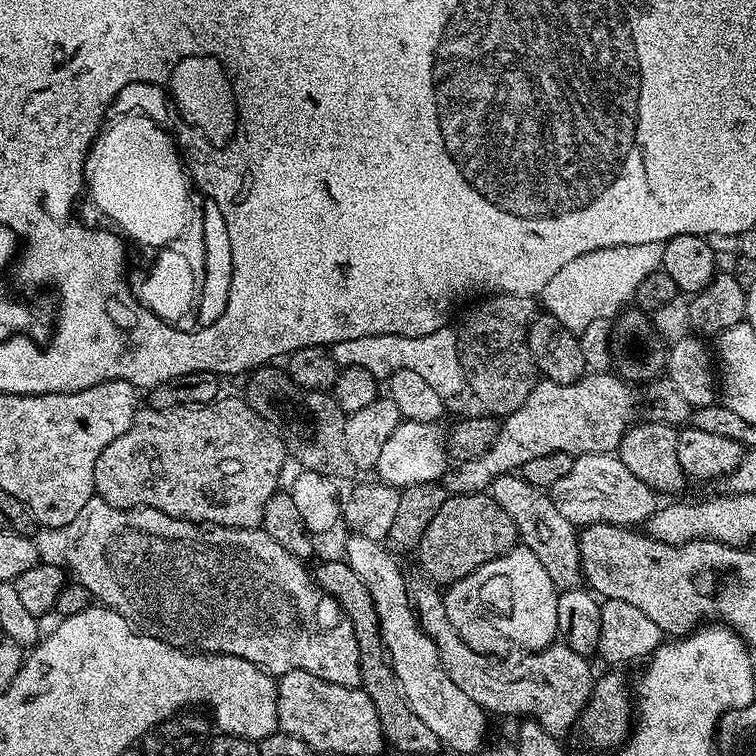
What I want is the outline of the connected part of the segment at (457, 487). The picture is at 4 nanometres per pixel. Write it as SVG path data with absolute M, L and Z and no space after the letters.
M592 370L580 377L579 380L569 384L559 384L553 380L541 379L532 387L526 402L518 406L509 416L503 417L498 438L482 454L473 460L466 460L457 463L443 477L442 483L449 493L452 494L480 494L485 490L491 489L494 478L515 473L523 464L531 462L534 458L545 456L546 454L570 454L573 458L585 456L591 452L610 452L615 453L620 447L622 438L628 433L629 428L641 419L640 416L645 412L649 421L658 424L670 424L673 426L684 426L689 423L693 414L693 407L678 394L674 382L667 378L657 378L647 385L648 388L643 392L643 387L629 382L619 375L613 374L608 370Z

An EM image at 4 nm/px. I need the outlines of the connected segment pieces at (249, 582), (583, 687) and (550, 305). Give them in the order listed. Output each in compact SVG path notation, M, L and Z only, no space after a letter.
M93 498L90 502L86 502L86 506L82 506L78 518L74 518L74 522L70 522L67 528L63 529L62 536L64 536L64 556L68 559L67 571L82 586L86 586L93 601L99 602L103 607L114 609L119 616L126 618L133 628L143 632L145 636L153 636L175 648L246 658L246 662L258 666L273 678L285 676L287 672L292 670L306 670L310 674L314 674L326 682L334 682L338 686L360 687L360 651L352 623L347 618L340 618L336 624L336 616L338 617L336 599L328 592L323 592L320 585L314 582L309 569L308 572L304 569L305 561L301 557L290 554L290 550L278 546L278 542L274 542L274 538L270 538L270 534L266 534L263 527L217 528L205 526L195 524L192 520L179 520L176 516L162 514L162 510L142 507L115 508L110 506L110 502Z
M415 574L416 576L409 575L407 577L406 583L408 585L408 591L410 593L410 599L412 601L413 608L416 609L416 618L420 622L420 629L428 635L429 638L436 644L436 649L438 650L438 658L442 662L442 666L446 670L446 674L450 674L450 680L454 682L454 686L458 686L458 690L462 690L462 694L466 694L470 698L474 698L474 702L478 702L478 706L483 708L485 713L493 714L492 712L497 712L498 715L504 716L520 716L519 718L531 718L539 722L542 727L544 727L551 736L557 738L563 737L563 732L568 732L577 727L582 710L586 706L586 702L590 698L592 693L592 685L594 683L594 671L588 665L589 661L578 655L574 650L570 650L563 642L554 642L550 647L542 649L540 652L526 652L523 654L489 654L487 652L475 652L470 646L466 646L466 642L462 642L460 635L454 630L454 626L450 626L450 618L446 618L446 610L444 609L444 597L442 595L441 589L437 585L433 584L431 580L425 578L423 575Z
M662 242L620 245L591 251L581 258L574 258L558 274L554 274L541 292L541 303L544 302L545 311L549 315L558 318L571 332L582 333L592 322L618 316L635 297L639 282L648 274L661 269L663 253Z

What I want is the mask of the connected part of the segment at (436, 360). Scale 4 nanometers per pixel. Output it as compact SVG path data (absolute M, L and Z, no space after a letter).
M445 326L434 334L426 334L422 338L406 338L405 336L367 336L366 338L350 338L346 342L338 342L330 348L334 362L340 368L362 366L362 370L370 370L377 378L387 378L400 368L414 370L419 376L426 378L438 395L443 398L456 396L465 391L464 371L456 349L456 334L451 327Z

